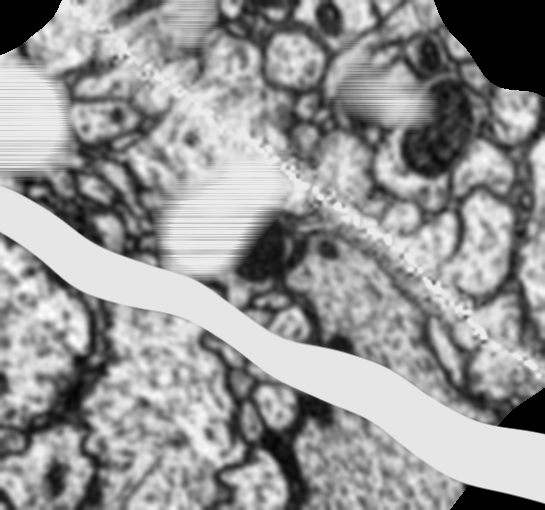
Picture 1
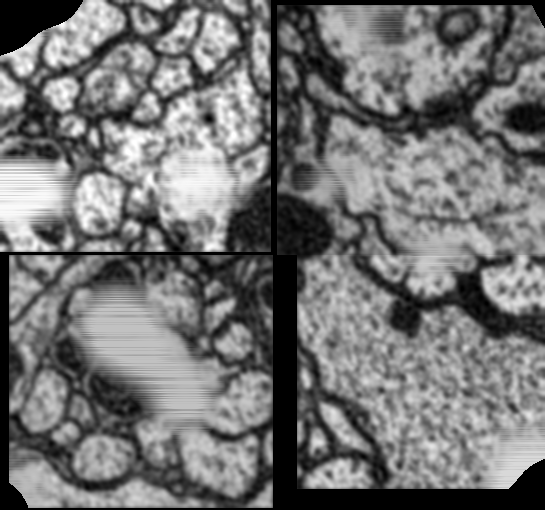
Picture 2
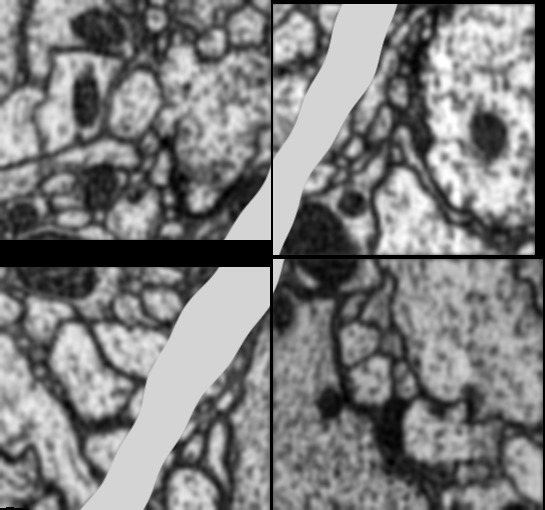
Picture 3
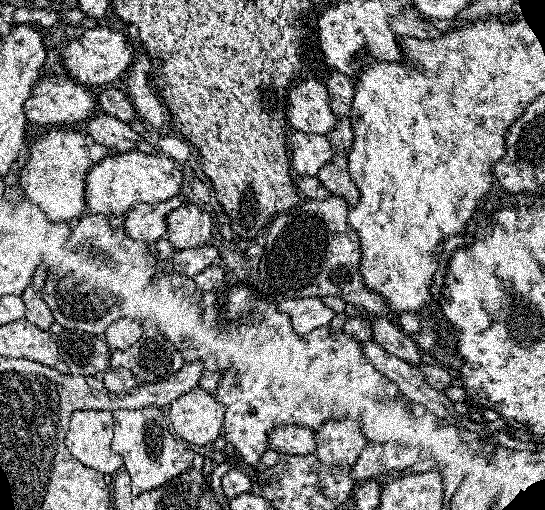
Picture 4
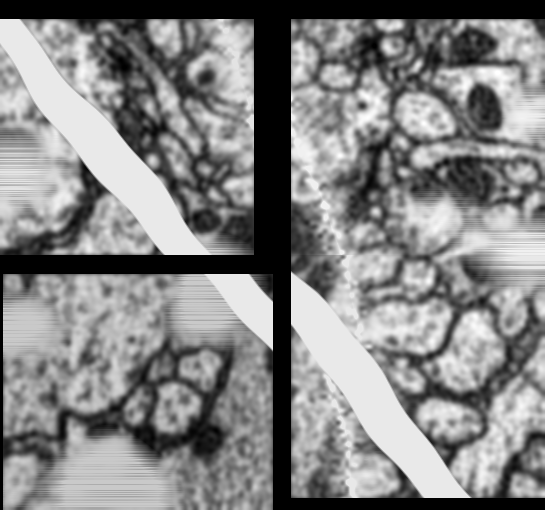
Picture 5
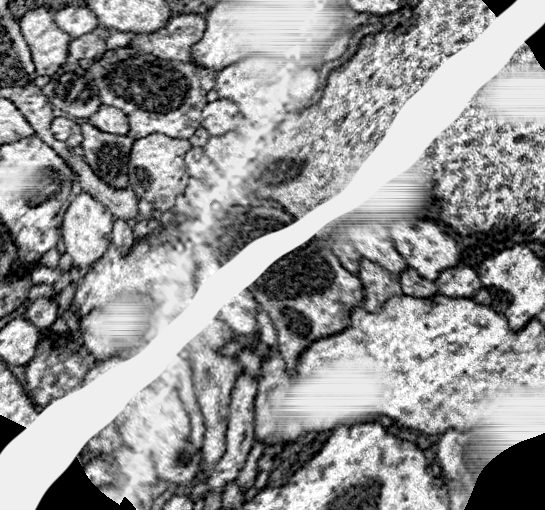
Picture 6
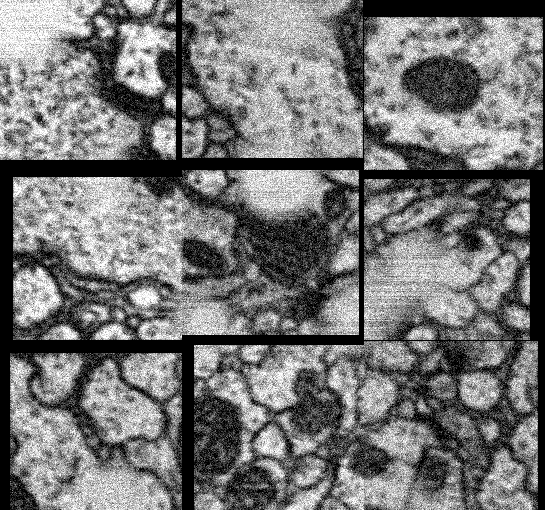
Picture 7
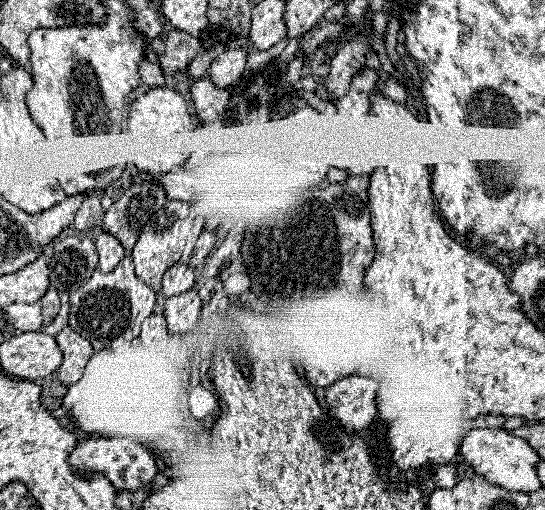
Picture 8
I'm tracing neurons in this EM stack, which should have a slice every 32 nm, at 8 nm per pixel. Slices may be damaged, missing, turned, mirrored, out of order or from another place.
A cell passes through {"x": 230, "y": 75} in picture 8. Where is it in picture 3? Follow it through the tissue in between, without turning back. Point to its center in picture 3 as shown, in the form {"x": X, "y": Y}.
{"x": 213, "y": 44}

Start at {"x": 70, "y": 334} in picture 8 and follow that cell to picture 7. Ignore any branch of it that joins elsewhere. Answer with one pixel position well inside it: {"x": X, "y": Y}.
{"x": 160, "y": 457}

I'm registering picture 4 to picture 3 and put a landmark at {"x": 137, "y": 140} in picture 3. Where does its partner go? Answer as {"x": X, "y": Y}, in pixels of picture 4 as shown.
{"x": 195, "y": 388}

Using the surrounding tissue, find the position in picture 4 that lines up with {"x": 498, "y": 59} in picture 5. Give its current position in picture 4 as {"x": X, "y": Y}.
{"x": 148, "y": 496}

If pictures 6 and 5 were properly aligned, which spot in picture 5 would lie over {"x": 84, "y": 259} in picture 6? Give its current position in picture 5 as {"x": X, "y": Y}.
{"x": 402, "y": 100}

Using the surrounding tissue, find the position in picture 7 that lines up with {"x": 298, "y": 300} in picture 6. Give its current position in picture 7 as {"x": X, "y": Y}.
{"x": 314, "y": 208}

